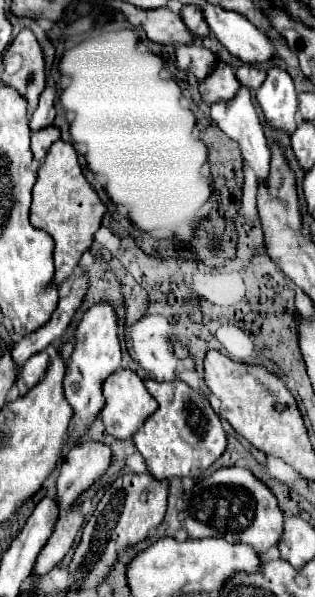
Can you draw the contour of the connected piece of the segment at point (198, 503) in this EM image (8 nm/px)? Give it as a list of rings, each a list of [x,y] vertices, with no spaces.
[[[223,467],[213,471],[205,481],[183,493],[181,523],[191,539],[223,537],[229,543],[245,543],[265,555],[269,547],[277,545],[283,533],[283,513],[271,489],[245,467]]]

